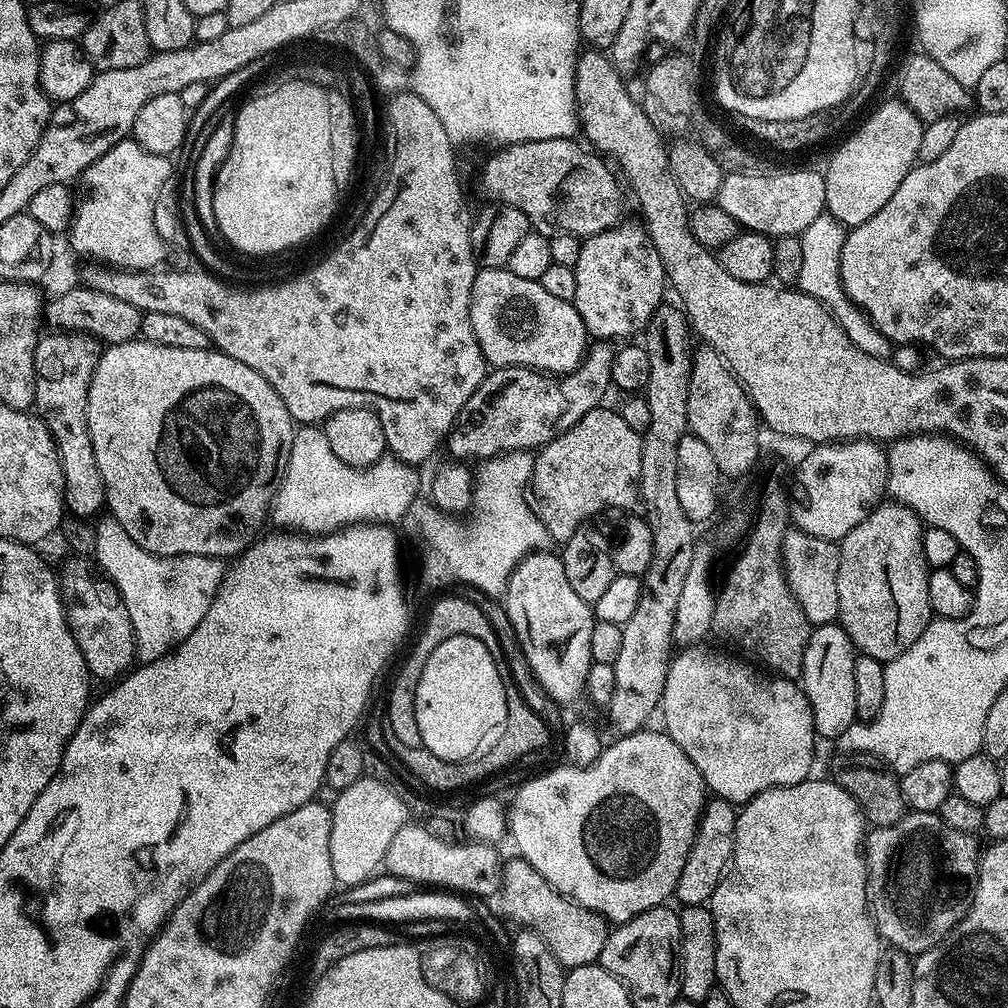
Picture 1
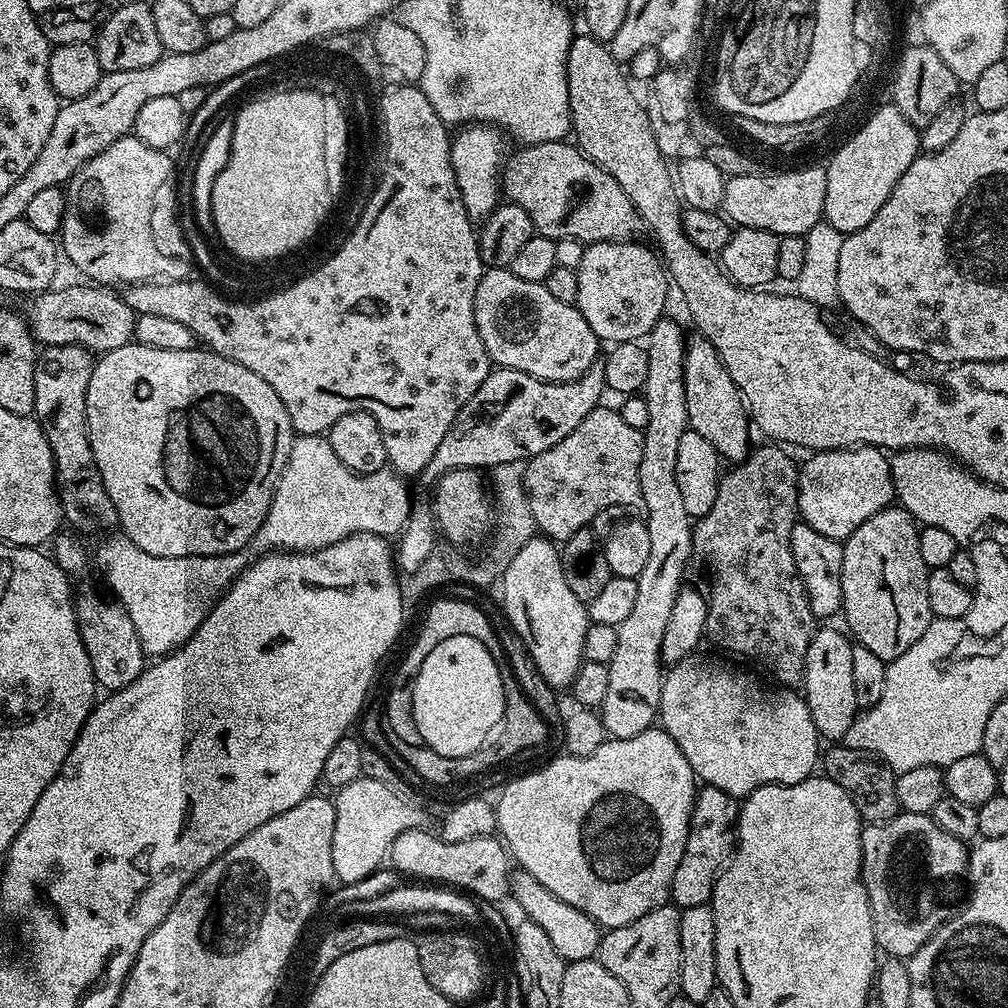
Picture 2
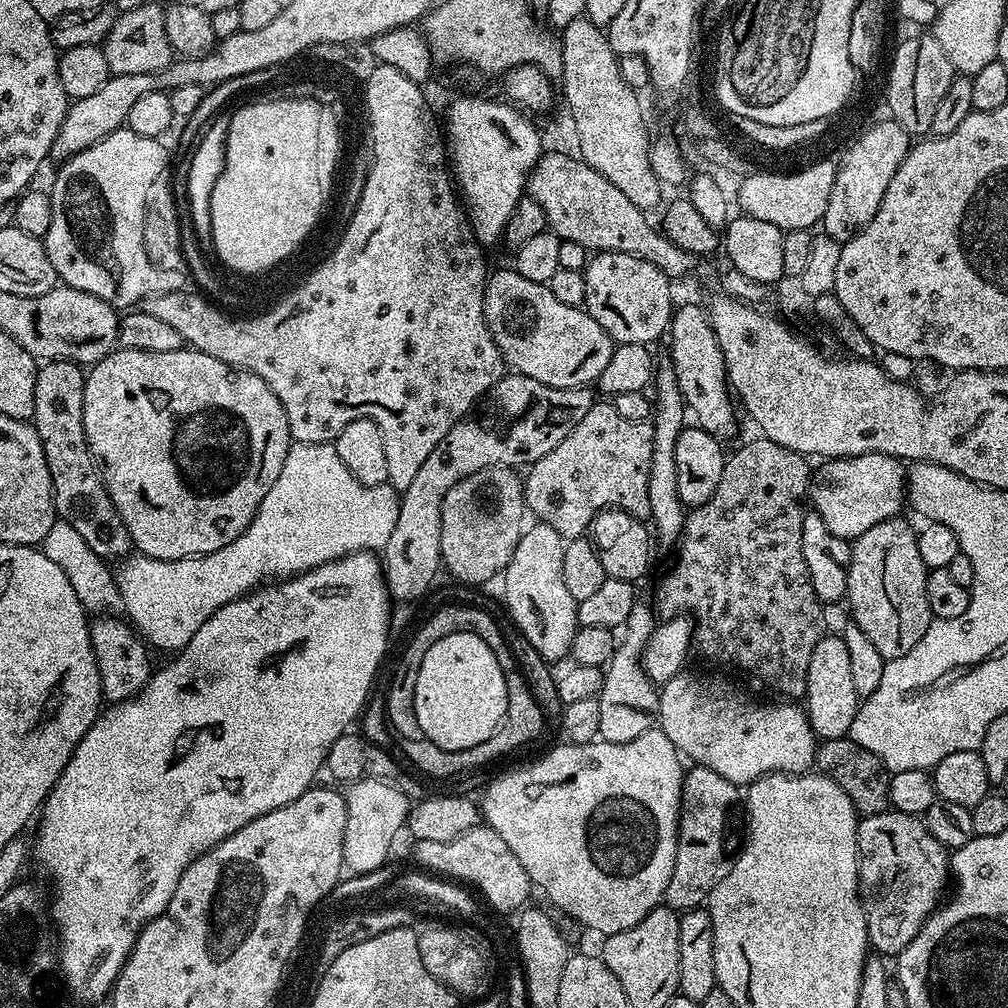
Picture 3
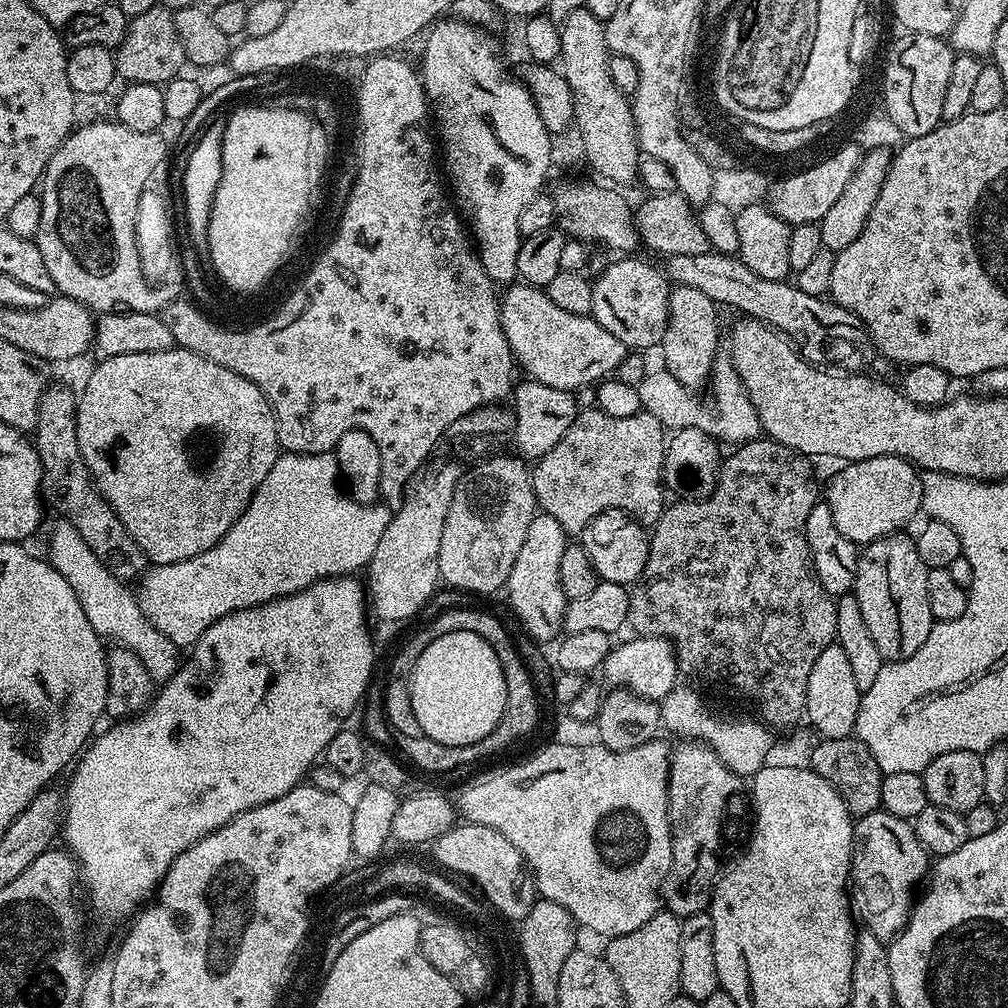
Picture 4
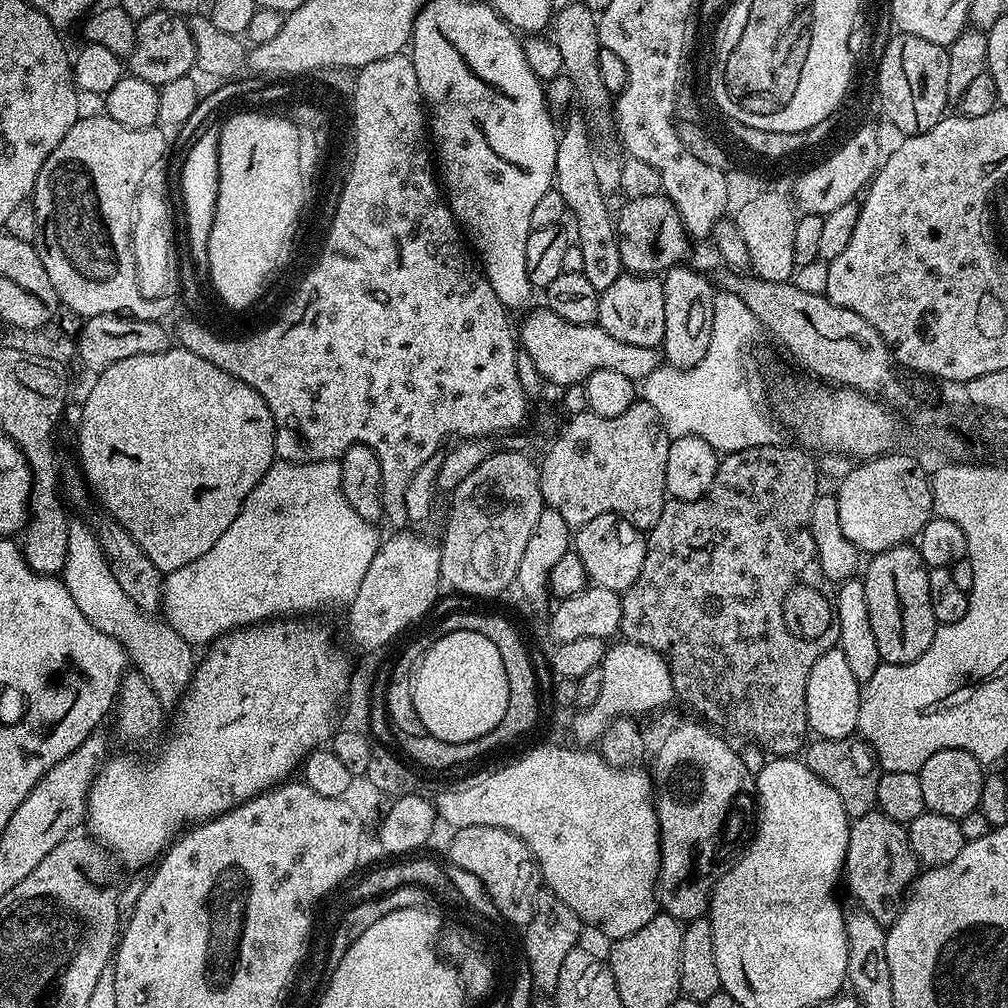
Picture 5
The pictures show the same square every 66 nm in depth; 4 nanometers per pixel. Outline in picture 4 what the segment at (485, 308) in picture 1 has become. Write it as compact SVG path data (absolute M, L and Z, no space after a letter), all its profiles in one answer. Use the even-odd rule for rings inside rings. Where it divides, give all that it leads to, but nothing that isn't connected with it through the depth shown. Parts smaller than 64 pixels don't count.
M523 282L513 283L503 289L499 297L500 321L502 330L506 334L506 342L512 351L513 361L520 364L528 371L527 375L533 380L542 382L546 386L554 386L558 390L566 390L575 393L577 389L611 377L625 358L629 356L628 345L623 344L610 330L606 330L593 320L591 315L579 316L570 314L570 310L562 310L558 302L550 302L547 291L543 288L535 288Z

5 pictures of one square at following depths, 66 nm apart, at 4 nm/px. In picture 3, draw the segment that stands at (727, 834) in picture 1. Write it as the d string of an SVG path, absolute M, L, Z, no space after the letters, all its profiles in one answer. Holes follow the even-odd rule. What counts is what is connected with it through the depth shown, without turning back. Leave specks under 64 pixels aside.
M692 766L685 771L680 799L680 825L674 874L670 874L670 886L666 886L664 895L664 904L667 907L675 908L677 912L683 914L701 907L707 901L721 871L720 855L724 852L724 823L728 820L728 807L731 806L736 792L737 785L722 778L722 774L714 774L714 770Z

